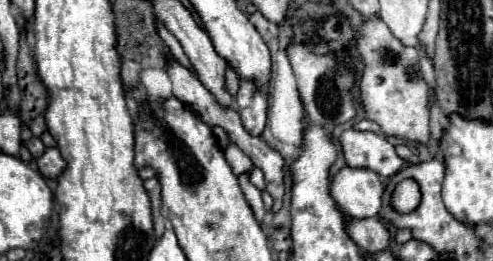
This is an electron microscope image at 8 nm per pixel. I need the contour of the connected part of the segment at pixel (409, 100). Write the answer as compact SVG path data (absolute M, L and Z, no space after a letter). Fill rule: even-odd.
M374 16L368 18L362 26L362 36L358 40L358 54L362 56L366 68L360 80L362 106L366 110L366 118L374 120L386 136L394 136L408 142L428 144L430 142L430 110L428 110L428 86L424 80L410 80L406 76L406 66L418 62L418 50L406 50L402 42L394 42L390 38L390 30L386 24Z

